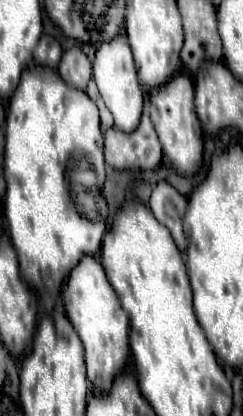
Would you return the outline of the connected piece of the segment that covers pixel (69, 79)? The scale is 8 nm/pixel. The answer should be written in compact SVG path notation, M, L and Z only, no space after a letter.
M80 48L66 50L62 60L60 60L58 74L62 76L62 80L68 86L78 88L78 90L86 90L86 84L92 76L92 66L90 66L88 56Z

